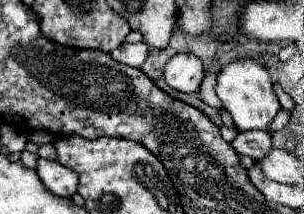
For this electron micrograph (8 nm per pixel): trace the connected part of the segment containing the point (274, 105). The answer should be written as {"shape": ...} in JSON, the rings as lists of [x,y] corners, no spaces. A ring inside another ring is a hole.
{"shape":[[[240,59],[226,65],[224,71],[220,71],[218,75],[216,95],[220,97],[224,109],[232,115],[238,131],[250,131],[250,129],[270,131],[270,123],[280,111],[280,103],[272,91],[272,81],[270,81],[268,71],[252,59]]]}

